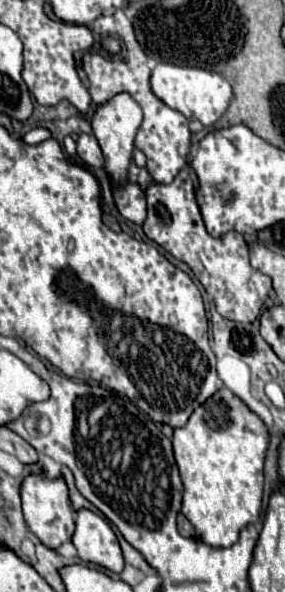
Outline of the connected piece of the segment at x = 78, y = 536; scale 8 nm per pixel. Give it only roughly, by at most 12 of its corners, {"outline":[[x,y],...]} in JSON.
{"outline":[[91,510],[75,514],[73,544],[81,560],[121,572],[115,532]]}

